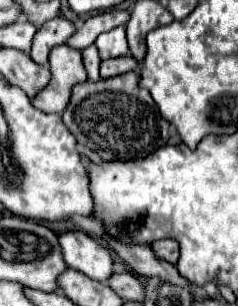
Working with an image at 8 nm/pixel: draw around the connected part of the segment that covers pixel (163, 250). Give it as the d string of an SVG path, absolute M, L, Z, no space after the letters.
M173 239L153 241L151 247L153 247L153 251L157 253L157 257L161 257L161 259L173 263L173 265L177 263L177 259L179 259L179 243L177 243L177 241L173 241Z

